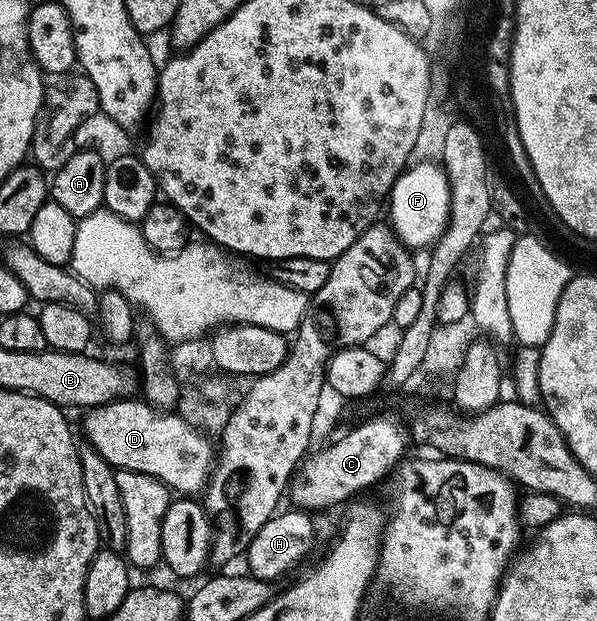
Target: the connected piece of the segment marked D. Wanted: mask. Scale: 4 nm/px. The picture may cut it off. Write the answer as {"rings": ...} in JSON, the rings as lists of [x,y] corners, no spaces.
{"rings":[[[124,397],[90,408],[86,415],[90,442],[111,467],[145,473],[187,497],[206,488],[217,458],[216,448],[211,448],[212,440],[204,432],[178,413],[158,411],[139,397]]]}

